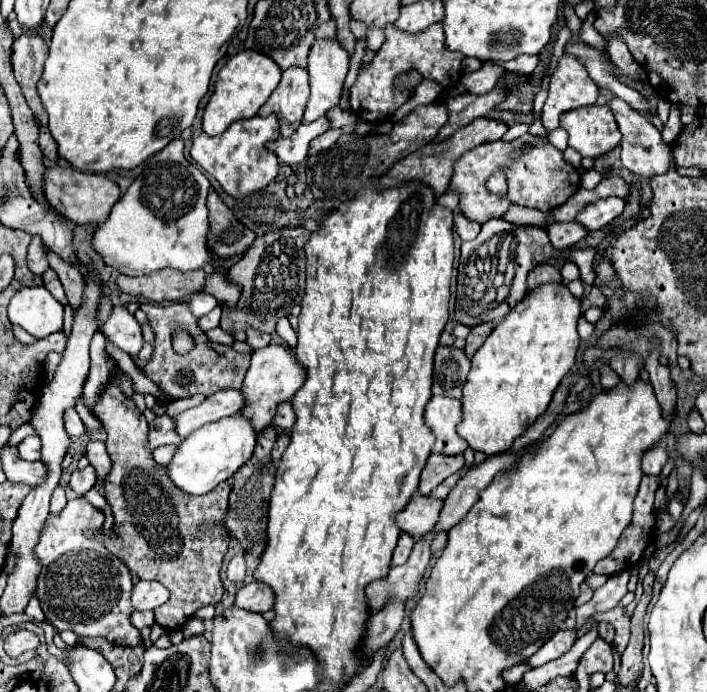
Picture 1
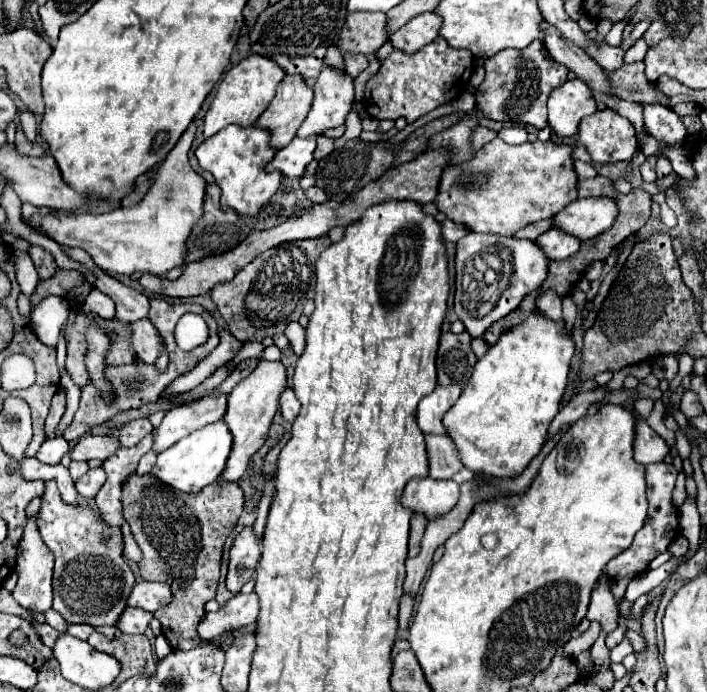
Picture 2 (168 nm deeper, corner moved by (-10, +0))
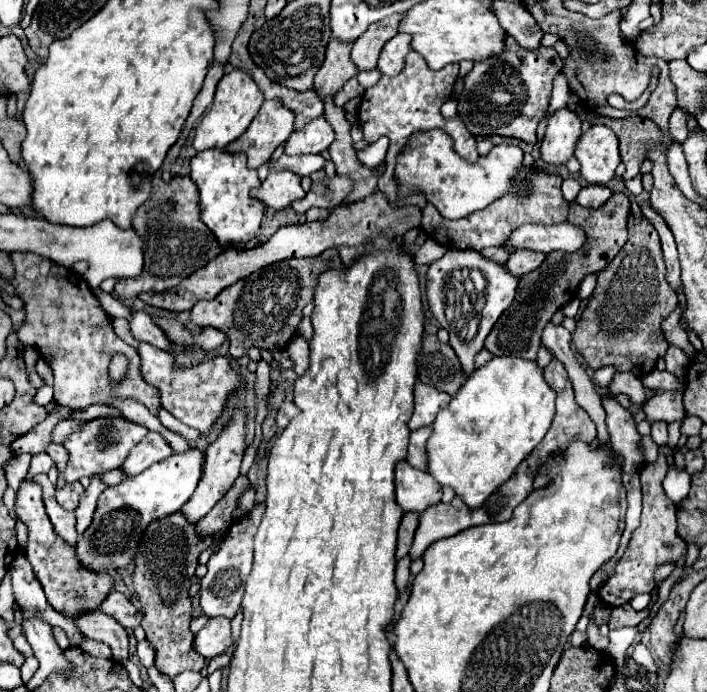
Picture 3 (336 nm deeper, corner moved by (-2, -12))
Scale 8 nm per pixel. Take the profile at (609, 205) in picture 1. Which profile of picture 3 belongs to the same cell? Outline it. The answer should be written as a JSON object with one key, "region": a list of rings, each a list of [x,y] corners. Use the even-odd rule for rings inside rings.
{"region":[[[565,220],[563,224],[553,224],[553,226],[523,224],[511,234],[505,246],[513,250],[529,248],[537,252],[553,252],[553,250],[577,252],[585,242],[587,234],[583,232],[583,228]]]}

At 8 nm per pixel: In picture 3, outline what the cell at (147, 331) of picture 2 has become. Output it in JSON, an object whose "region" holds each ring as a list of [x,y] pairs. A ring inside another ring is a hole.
{"region":[[[139,342],[137,352],[141,356],[143,380],[161,390],[163,408],[169,410],[183,424],[187,424],[203,434],[207,434],[211,424],[221,416],[227,396],[243,386],[239,372],[233,370],[223,356],[217,356],[217,358],[203,362],[195,368],[175,368],[173,356],[169,352],[163,352],[163,350],[151,346],[151,344]]]}

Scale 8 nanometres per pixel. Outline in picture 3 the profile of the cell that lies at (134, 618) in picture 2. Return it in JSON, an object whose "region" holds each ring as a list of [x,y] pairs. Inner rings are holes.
{"region":[[[97,610],[77,618],[75,624],[87,638],[109,644],[115,660],[129,658],[129,634],[117,620],[111,620],[111,616]]]}

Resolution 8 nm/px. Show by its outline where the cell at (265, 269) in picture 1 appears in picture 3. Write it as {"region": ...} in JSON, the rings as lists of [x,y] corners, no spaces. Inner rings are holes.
{"region":[[[327,250],[315,258],[291,258],[275,262],[225,288],[215,300],[197,302],[191,308],[191,322],[201,328],[213,326],[225,332],[231,342],[229,354],[233,358],[243,356],[251,346],[281,350],[295,336],[297,324],[303,318],[303,306],[313,300],[317,276],[329,268],[343,268],[337,250]]]}

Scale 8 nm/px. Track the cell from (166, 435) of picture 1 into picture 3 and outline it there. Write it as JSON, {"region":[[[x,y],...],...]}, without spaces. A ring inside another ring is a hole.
{"region":[[[93,476],[91,478],[91,484],[89,488],[85,490],[85,494],[81,496],[81,502],[79,502],[79,508],[75,510],[75,516],[77,516],[77,532],[83,534],[85,528],[91,524],[93,520],[93,514],[95,514],[95,508],[97,508],[97,500],[101,496],[101,492],[107,488],[107,484],[99,478],[99,476]]]}

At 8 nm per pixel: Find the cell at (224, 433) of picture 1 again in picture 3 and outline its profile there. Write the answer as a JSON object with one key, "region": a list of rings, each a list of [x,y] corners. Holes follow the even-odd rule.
{"region":[[[189,448],[187,452],[171,454],[169,458],[149,466],[141,474],[107,488],[99,496],[93,524],[77,542],[79,560],[95,572],[113,572],[113,568],[125,568],[133,560],[139,536],[147,528],[147,524],[151,520],[177,512],[191,498],[199,480],[203,478],[203,454],[205,450],[199,448]]]}

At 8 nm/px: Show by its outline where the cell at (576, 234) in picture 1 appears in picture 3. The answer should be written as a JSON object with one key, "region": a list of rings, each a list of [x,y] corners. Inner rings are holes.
{"region":[[[519,250],[519,252],[513,252],[511,258],[507,260],[507,270],[515,276],[521,276],[521,274],[527,274],[527,272],[533,272],[535,268],[539,268],[539,264],[543,264],[543,260],[547,258],[545,252],[531,252],[531,250]]]}

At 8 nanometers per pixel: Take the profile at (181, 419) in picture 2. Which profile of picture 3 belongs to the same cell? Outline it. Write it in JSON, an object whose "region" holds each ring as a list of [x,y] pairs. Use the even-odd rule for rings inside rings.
{"region":[[[149,432],[145,436],[145,440],[141,440],[131,454],[127,456],[127,460],[123,462],[121,470],[127,476],[135,476],[139,472],[143,472],[145,468],[149,468],[155,462],[165,460],[169,454],[173,452],[173,448],[169,446],[169,442],[159,434],[159,432]]]}

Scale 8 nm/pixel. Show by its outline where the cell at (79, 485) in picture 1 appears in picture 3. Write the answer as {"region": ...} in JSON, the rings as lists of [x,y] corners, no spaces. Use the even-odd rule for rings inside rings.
{"region":[[[73,482],[73,484],[67,484],[63,488],[57,490],[57,502],[67,508],[67,510],[75,510],[79,506],[79,500],[83,496],[85,488],[81,486],[81,482]]]}

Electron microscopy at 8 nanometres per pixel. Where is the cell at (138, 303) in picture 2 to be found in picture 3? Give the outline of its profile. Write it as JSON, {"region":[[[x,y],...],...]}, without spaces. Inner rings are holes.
{"region":[[[133,310],[131,312],[131,318],[129,318],[129,328],[131,328],[131,334],[135,340],[139,342],[149,342],[161,350],[171,350],[171,344],[169,340],[165,338],[165,334],[153,324],[153,320],[141,312],[141,310]]]}

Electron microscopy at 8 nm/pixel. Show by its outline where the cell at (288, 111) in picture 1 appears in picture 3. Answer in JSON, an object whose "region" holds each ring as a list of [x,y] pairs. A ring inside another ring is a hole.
{"region":[[[265,100],[245,134],[231,142],[225,150],[245,152],[249,160],[247,166],[259,168],[271,158],[275,148],[291,136],[293,122],[295,114],[281,100]]]}

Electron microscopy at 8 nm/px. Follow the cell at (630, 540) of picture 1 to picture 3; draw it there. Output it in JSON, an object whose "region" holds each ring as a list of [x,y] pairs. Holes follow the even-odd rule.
{"region":[[[659,456],[655,464],[645,464],[641,470],[641,490],[643,490],[641,526],[633,532],[629,548],[619,560],[615,572],[599,588],[599,598],[607,606],[621,606],[641,592],[651,592],[655,586],[653,584],[655,566],[665,562],[677,562],[687,552],[685,540],[679,540],[679,534],[677,534],[677,506],[667,498],[663,490],[663,480],[667,476],[667,470],[669,466],[665,456]]]}

